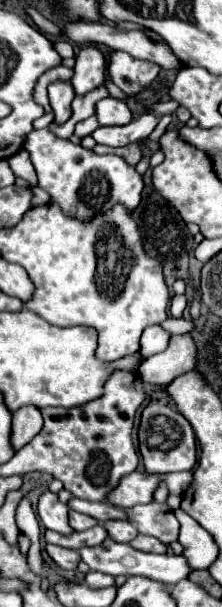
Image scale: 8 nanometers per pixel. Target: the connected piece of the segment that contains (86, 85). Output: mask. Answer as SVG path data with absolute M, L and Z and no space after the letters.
M82 47L76 55L76 67L74 67L74 91L76 95L84 95L84 91L92 91L92 87L98 87L106 79L106 57L104 53L94 47Z

